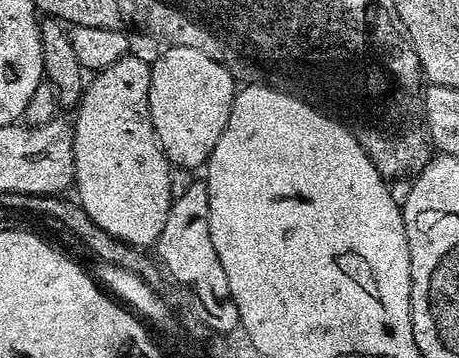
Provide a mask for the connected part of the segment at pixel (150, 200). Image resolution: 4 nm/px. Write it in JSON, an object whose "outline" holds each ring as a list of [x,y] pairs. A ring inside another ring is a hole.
{"outline":[[[135,54],[123,56],[118,62],[104,69],[103,72],[97,72],[91,77],[92,84],[90,80],[80,98],[78,105],[78,113],[80,112],[80,114],[76,120],[74,119],[74,139],[76,141],[76,179],[74,181],[74,192],[77,192],[75,195],[78,197],[78,202],[86,210],[86,214],[91,220],[98,226],[102,226],[102,230],[106,230],[106,234],[114,234],[114,238],[137,246],[152,246],[159,240],[162,228],[166,226],[166,220],[170,214],[170,208],[174,199],[174,191],[172,192],[172,172],[174,173],[174,168],[158,142],[156,131],[150,118],[148,95],[150,94],[151,73],[152,65],[147,59],[144,61],[142,57],[135,56]]]}

